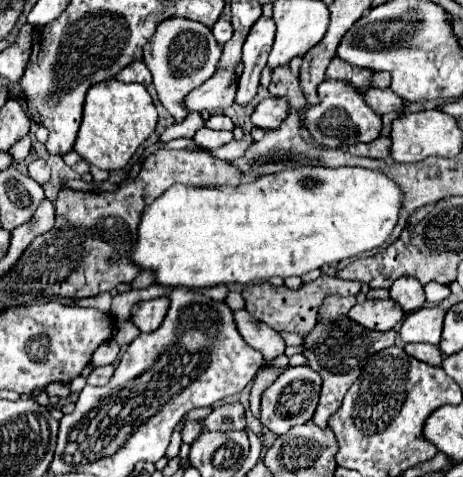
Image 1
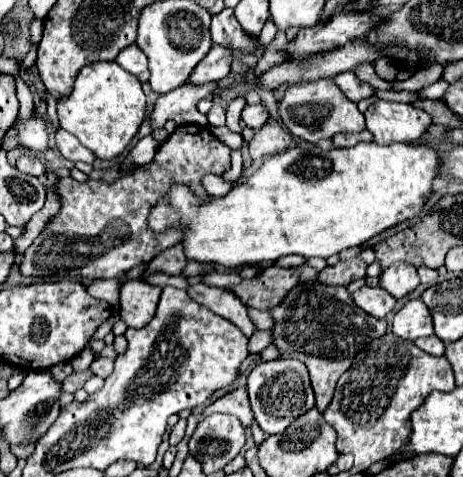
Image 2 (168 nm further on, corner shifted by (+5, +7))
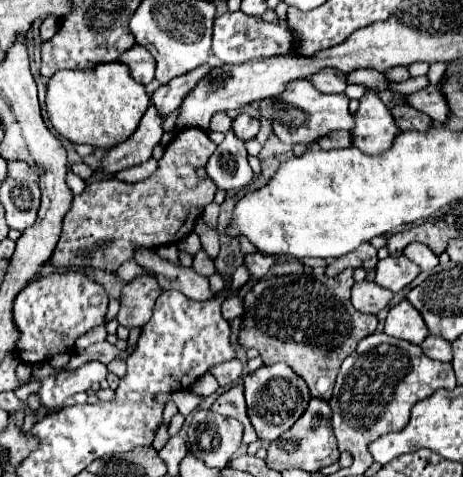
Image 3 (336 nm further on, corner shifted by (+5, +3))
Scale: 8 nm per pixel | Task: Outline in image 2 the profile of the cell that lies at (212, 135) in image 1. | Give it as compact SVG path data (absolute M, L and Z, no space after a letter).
M209 127L209 129L211 129L211 133L213 133L221 143L225 143L229 149L241 149L241 147L243 147L244 140L239 133L229 131L227 127Z

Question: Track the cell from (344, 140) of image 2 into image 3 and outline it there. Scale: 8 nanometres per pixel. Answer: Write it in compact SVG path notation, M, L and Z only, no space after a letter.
M331 133L331 137L323 137L323 141L317 141L321 149L343 149L353 145L351 133Z

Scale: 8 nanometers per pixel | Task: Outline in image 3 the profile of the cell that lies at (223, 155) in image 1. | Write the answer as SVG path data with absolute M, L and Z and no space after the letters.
M213 201L213 203L209 203L207 207L205 207L205 211L203 211L203 221L209 225L209 227L217 227L217 217L219 217L219 205Z

